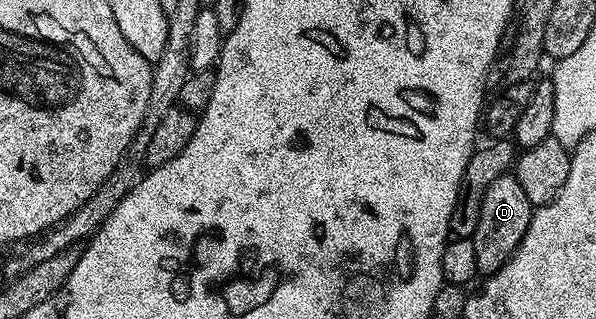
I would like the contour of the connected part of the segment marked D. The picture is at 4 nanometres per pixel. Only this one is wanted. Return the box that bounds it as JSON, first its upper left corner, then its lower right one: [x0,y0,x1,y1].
[471,173,533,276]

